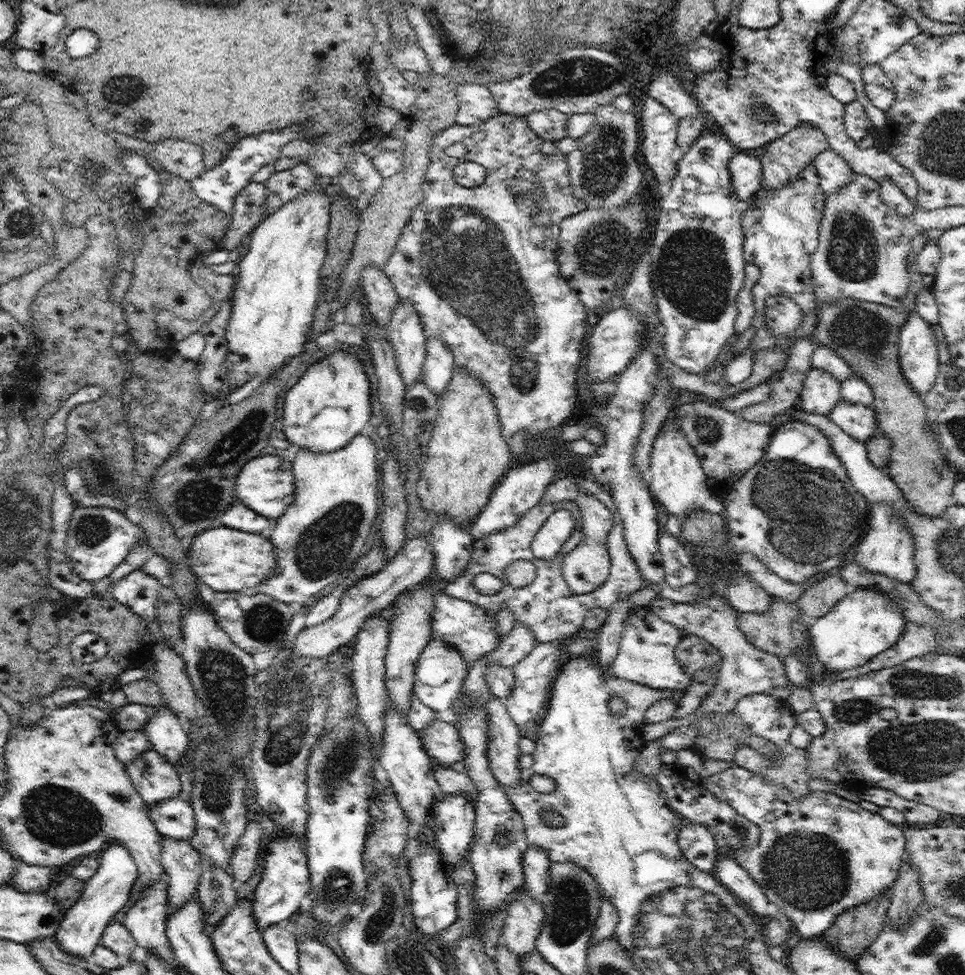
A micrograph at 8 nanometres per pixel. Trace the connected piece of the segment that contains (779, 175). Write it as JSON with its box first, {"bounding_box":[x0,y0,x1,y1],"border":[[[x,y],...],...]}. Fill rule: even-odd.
{"bounding_box":[760,124,829,189],"border":[[[798,124],[796,128],[792,128],[790,132],[786,132],[784,136],[778,137],[776,140],[763,145],[764,152],[760,154],[760,162],[762,162],[762,176],[764,187],[770,189],[778,189],[784,185],[798,179],[800,171],[804,167],[810,166],[814,157],[829,148],[828,140],[824,136],[822,130],[814,128],[812,124]]]}

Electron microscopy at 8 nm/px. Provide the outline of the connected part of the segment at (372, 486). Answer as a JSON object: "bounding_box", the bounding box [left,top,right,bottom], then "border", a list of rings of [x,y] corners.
{"bounding_box":[260,434,379,607],"border":[[[358,434],[350,444],[332,452],[312,452],[298,450],[292,457],[294,472],[294,503],[286,507],[286,512],[278,517],[278,523],[268,536],[274,548],[277,568],[271,576],[260,583],[260,594],[272,596],[291,607],[304,604],[316,592],[328,584],[340,581],[352,569],[362,555],[362,548],[378,514],[378,473],[379,463],[374,442],[367,436]]]}

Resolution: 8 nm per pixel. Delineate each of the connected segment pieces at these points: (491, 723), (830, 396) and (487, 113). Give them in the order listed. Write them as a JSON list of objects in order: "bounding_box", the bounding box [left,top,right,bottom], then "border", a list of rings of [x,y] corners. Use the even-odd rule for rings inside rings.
[{"bounding_box":[486,698,523,788],"border":[[[490,698],[486,702],[488,710],[488,752],[489,768],[500,786],[517,788],[521,770],[519,740],[523,727],[517,725],[506,711],[503,700]]]},{"bounding_box":[801,368,841,416],"border":[[[811,368],[806,373],[806,379],[801,396],[802,408],[806,412],[813,412],[830,416],[832,407],[841,399],[841,382],[830,372],[823,372]]]},{"bounding_box":[453,83,500,127],"border":[[[464,83],[456,85],[453,92],[459,101],[456,123],[465,127],[484,124],[500,114],[493,95],[484,85]]]}]

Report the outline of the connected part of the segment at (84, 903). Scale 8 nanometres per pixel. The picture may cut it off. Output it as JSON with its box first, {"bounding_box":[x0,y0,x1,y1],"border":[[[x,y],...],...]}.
{"bounding_box":[54,843,138,957],"border":[[[110,843],[99,854],[99,867],[94,876],[84,884],[82,896],[71,907],[65,910],[65,918],[60,922],[60,928],[54,934],[54,940],[62,951],[85,957],[92,955],[94,949],[101,943],[101,936],[113,917],[126,906],[130,898],[130,889],[138,878],[138,869],[130,851],[123,844]]]}

